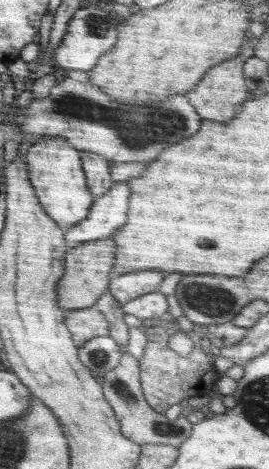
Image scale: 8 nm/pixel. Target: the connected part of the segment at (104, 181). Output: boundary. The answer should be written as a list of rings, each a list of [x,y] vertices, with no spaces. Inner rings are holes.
[[[81,150],[80,153],[84,161],[85,174],[88,176],[88,187],[93,197],[99,199],[114,183],[109,175],[111,169],[109,160],[94,152]]]

